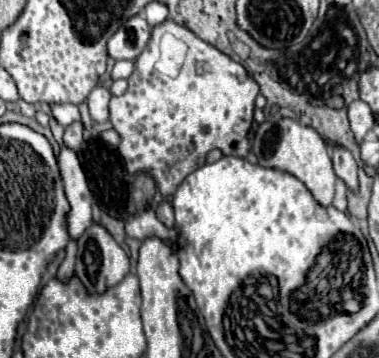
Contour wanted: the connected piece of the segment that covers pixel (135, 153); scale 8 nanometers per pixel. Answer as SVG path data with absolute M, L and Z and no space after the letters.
M165 20L163 24L155 26L153 32L151 32L151 40L147 44L147 48L143 50L143 54L139 54L139 58L135 60L135 72L129 76L129 88L125 94L121 96L111 96L111 104L109 104L109 112L111 112L111 124L113 128L117 130L117 134L121 136L121 142L117 146L119 154L123 156L125 160L125 166L131 174L137 174L137 172L143 172L147 176L151 176L161 192L163 198L171 198L177 190L177 186L197 168L201 168L207 160L207 154L213 150L213 148L219 148L223 154L231 154L231 156L239 156L239 158L245 158L249 152L251 152L251 142L249 142L249 130L251 130L251 124L253 124L253 110L255 110L255 98L259 94L259 84L247 74L245 66L235 62L233 58L229 58L227 54L223 54L221 50L217 50L215 46L203 42L201 38L197 38L187 26L181 26L173 20Z

